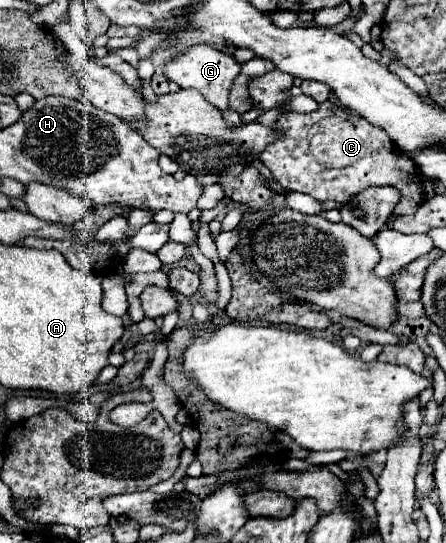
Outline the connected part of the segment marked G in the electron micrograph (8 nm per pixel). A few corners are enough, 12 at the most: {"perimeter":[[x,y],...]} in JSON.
{"perimeter":[[192,45],[164,75],[228,109],[240,63],[210,45]]}

